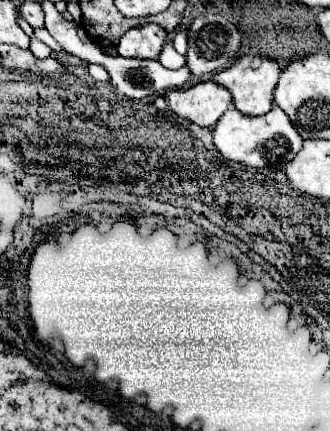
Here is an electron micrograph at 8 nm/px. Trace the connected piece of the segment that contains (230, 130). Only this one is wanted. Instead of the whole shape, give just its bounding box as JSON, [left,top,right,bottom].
[212,105,304,169]

